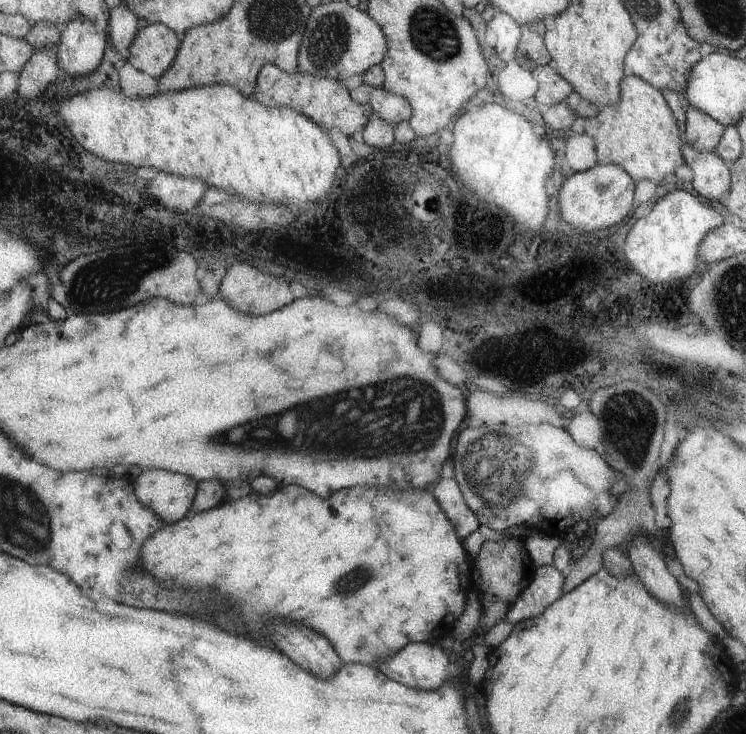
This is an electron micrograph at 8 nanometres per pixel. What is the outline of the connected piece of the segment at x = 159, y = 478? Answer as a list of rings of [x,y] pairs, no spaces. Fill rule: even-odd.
[[[163,469],[142,470],[138,476],[133,477],[131,483],[137,488],[137,500],[141,500],[143,506],[149,507],[163,524],[174,523],[188,514],[197,488],[196,479]]]

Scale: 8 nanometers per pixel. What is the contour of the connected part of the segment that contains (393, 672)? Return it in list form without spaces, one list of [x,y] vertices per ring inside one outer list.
[[[408,642],[388,661],[378,663],[378,666],[383,674],[389,674],[389,678],[405,686],[417,690],[435,690],[449,678],[447,664],[447,656],[439,644]]]

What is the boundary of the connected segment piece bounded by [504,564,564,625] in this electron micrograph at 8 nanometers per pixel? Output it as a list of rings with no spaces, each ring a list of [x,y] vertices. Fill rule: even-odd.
[[[552,564],[536,567],[534,577],[514,598],[504,619],[514,625],[540,615],[552,602],[563,596],[563,583],[563,576]]]

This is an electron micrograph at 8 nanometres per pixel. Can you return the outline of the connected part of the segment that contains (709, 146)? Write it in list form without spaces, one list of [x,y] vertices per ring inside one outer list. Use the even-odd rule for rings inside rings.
[[[691,105],[686,106],[685,116],[685,142],[698,151],[714,152],[722,137],[723,124]]]

